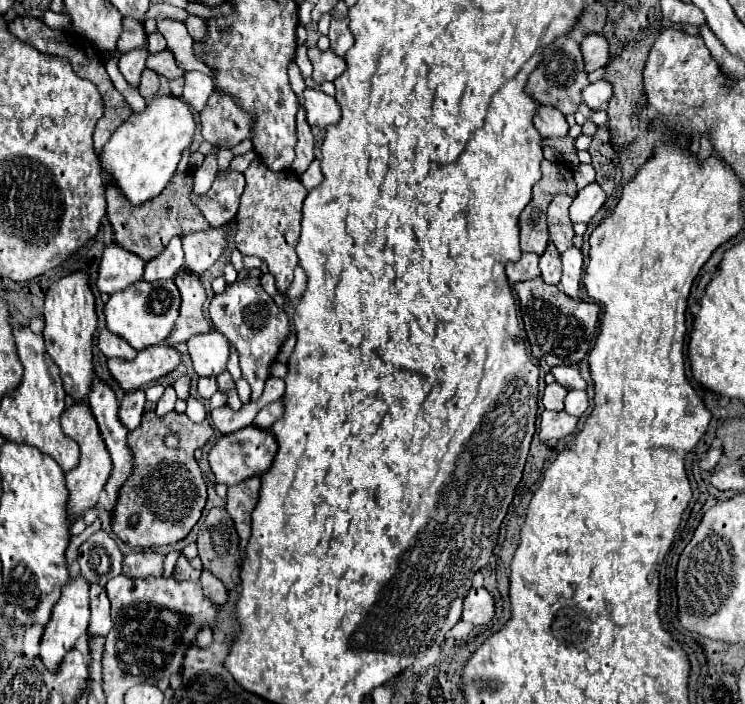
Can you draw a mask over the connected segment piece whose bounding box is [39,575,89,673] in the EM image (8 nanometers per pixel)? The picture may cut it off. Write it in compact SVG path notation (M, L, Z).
M79 575L75 581L69 581L69 585L63 587L61 599L53 607L51 621L45 627L45 633L41 639L39 657L41 657L43 665L47 669L51 669L51 673L55 673L55 669L59 669L63 657L75 647L77 639L87 633L87 627L89 627L89 583Z

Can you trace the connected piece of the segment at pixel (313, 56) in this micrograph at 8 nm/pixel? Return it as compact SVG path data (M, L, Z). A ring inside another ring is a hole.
M311 47L309 49L309 59L313 63L313 79L315 83L325 83L325 81L333 81L337 79L345 69L345 59L335 55L331 49L321 51L319 47Z

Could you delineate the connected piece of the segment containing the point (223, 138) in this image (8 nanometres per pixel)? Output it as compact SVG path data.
M213 89L201 111L201 125L205 141L233 149L241 141L253 137L255 115L243 109L235 97L223 97L223 93L215 93Z

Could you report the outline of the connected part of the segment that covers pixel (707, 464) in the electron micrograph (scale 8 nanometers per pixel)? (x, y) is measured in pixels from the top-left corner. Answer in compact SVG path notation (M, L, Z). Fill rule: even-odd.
M711 447L711 449L707 451L707 455L705 455L705 459L699 461L699 467L705 469L705 471L713 471L713 469L719 465L721 457L723 457L721 447Z

